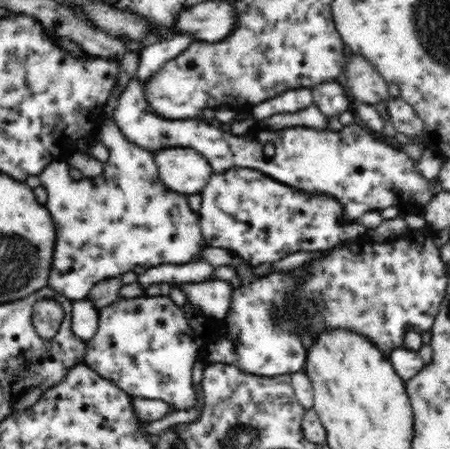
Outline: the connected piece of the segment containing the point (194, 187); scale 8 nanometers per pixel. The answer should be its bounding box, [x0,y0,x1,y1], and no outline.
[153,148,213,195]

